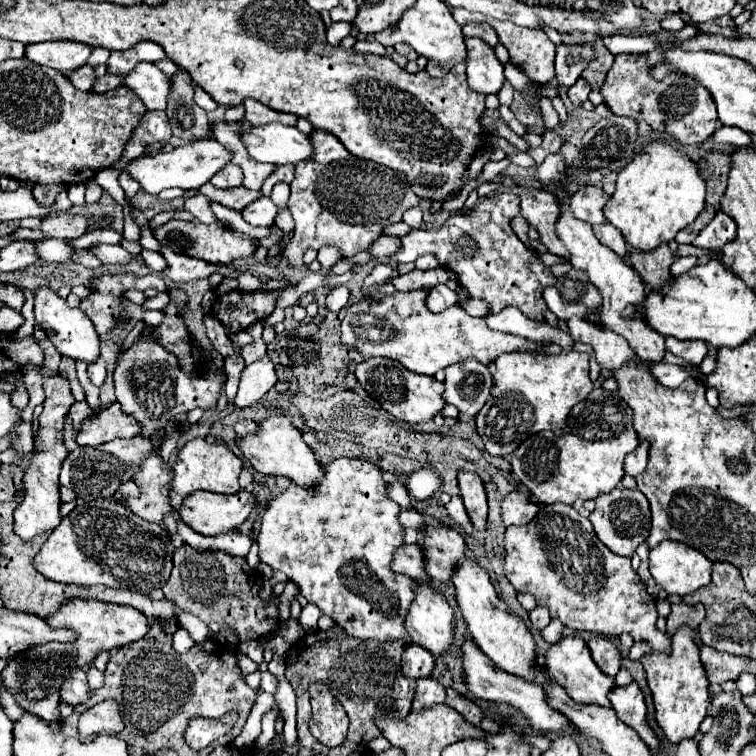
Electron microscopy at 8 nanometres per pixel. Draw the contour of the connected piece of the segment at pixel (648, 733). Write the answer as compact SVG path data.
M632 682L632 684L622 686L622 688L616 686L608 694L608 700L610 700L612 710L616 712L616 716L624 724L634 728L636 734L648 744L648 748L658 750L658 738L646 722L646 704L644 704L644 696L642 696L638 684Z

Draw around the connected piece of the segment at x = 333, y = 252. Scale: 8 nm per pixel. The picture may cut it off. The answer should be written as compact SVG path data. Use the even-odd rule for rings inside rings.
M326 246L326 248L322 248L322 250L318 250L318 262L320 262L320 266L322 266L322 270L330 270L338 260L342 260L344 256L342 256L342 252L338 250L338 248L332 248L332 246Z

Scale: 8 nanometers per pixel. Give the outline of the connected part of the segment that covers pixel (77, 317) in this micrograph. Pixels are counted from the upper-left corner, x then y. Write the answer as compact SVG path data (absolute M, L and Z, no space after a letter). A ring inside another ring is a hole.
M40 286L34 292L34 316L36 322L46 330L48 338L54 342L56 350L68 358L80 358L86 360L88 364L94 362L100 356L100 340L94 330L94 324L90 318L80 310L80 308L70 308L64 298L60 298L54 290Z

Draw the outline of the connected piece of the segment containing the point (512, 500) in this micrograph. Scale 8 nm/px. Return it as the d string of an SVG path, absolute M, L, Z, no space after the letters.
M514 490L514 492L506 494L502 500L502 522L504 522L504 526L528 524L528 520L532 520L536 516L536 512L538 512L538 506L528 500L526 490Z

